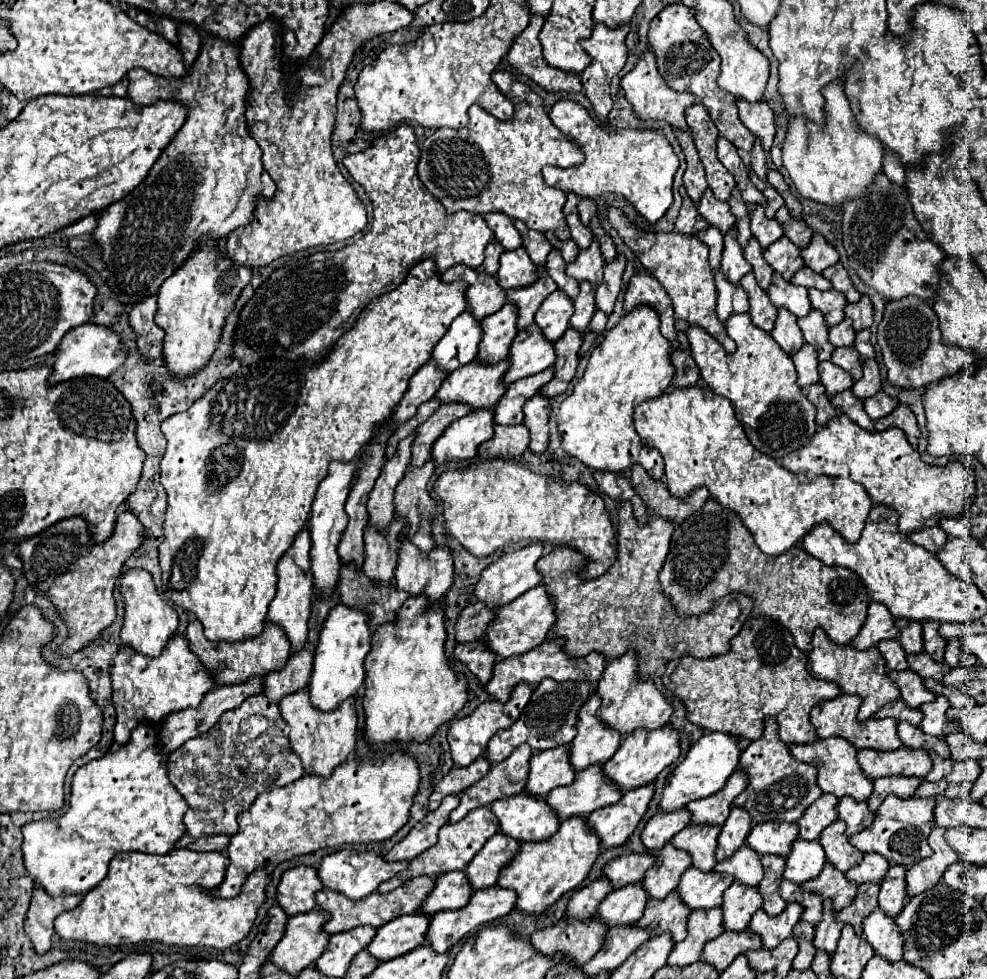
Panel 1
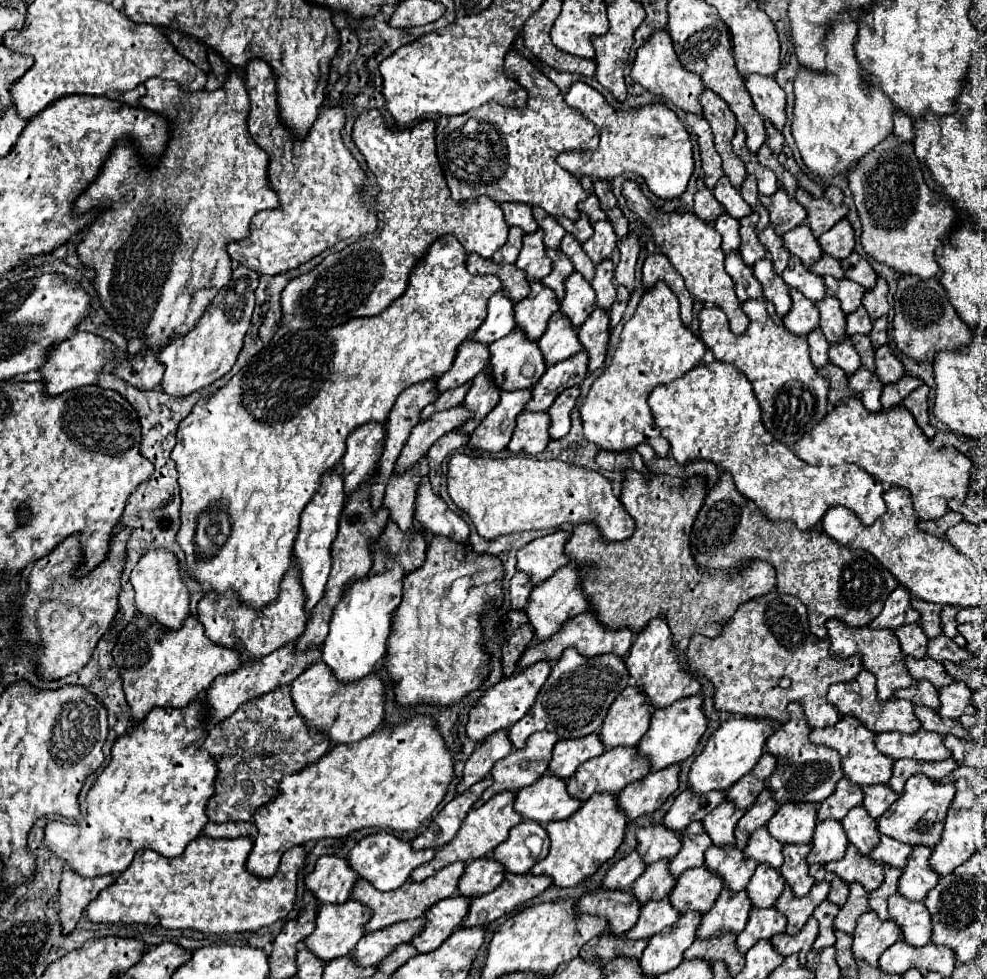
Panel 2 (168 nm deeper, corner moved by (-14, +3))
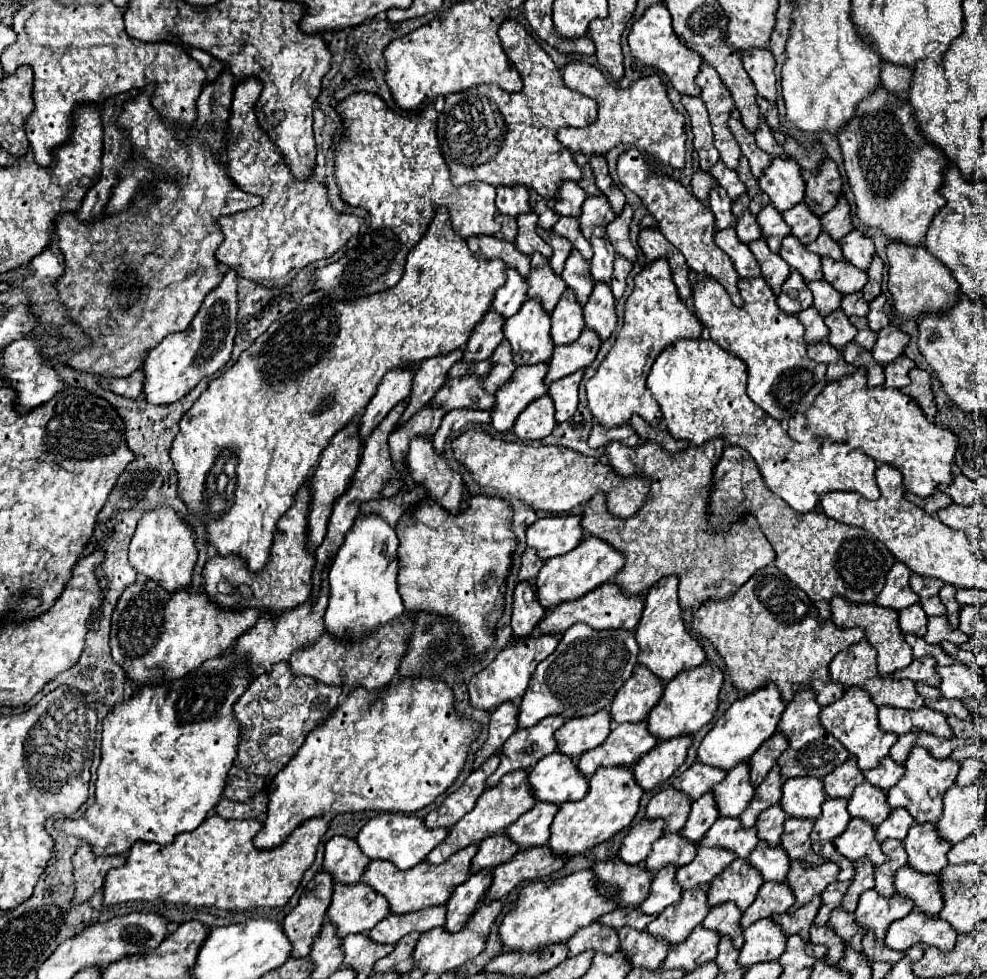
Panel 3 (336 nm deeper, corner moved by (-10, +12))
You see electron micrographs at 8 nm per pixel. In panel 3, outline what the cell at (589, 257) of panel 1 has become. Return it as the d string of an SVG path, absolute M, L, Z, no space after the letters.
M598 196L598 198L588 198L582 204L582 214L580 214L580 230L584 234L586 240L590 240L592 236L606 236L606 226L614 220L614 212L610 210L610 204L606 200L606 196Z

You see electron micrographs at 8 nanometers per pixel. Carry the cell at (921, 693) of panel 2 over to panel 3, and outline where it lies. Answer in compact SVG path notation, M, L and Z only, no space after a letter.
M926 656L926 660L914 660L908 668L904 668L902 672L892 674L894 680L912 680L912 682L924 682L928 686L938 688L938 674L936 674L936 666L934 660L930 660Z

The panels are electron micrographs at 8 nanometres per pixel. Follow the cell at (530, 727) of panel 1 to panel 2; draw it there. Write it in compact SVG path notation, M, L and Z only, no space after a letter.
M566 649L562 657L554 663L552 673L538 693L538 701L530 707L530 713L516 721L510 729L510 741L520 749L526 739L536 731L554 731L558 737L586 737L600 729L610 705L630 685L630 673L626 669L624 657L616 653L604 653L602 657L580 657L576 649Z

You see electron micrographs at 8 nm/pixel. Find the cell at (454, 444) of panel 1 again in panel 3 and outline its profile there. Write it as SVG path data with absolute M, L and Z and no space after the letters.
M534 364L534 366L522 366L516 368L510 380L498 388L496 402L490 410L492 422L490 426L496 432L510 432L514 420L518 414L538 396L544 396L548 392L548 386L544 384L548 364Z

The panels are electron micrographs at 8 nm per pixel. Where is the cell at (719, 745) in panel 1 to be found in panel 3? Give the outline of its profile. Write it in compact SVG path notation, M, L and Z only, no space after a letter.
M766 684L764 688L736 700L714 724L714 728L704 736L698 748L698 762L716 766L720 770L732 770L734 766L746 762L764 740L768 740L776 732L776 724L784 712L784 702L774 684Z

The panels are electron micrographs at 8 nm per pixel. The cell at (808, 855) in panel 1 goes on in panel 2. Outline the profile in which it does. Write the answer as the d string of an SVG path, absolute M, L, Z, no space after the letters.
M820 821L812 839L812 851L808 853L808 863L830 863L844 857L848 847L846 831L842 829L842 821Z

